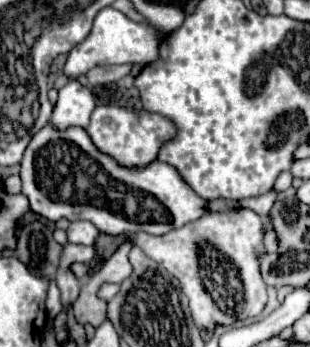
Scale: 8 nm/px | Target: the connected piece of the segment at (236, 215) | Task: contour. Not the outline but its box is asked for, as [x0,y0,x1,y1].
[136,209,268,329]

